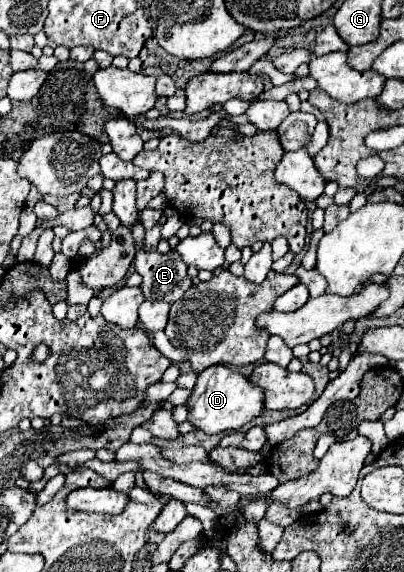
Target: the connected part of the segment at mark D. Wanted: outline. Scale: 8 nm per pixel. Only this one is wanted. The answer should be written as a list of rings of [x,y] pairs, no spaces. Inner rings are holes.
[[[210,366],[198,374],[196,386],[186,402],[188,422],[206,434],[220,434],[224,430],[238,430],[262,412],[262,390],[246,376],[228,366]]]

